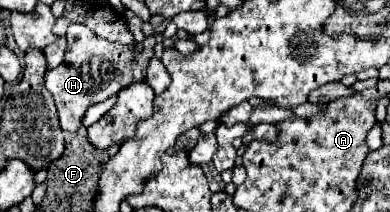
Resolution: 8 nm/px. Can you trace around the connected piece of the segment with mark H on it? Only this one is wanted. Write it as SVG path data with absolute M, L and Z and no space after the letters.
M71 24L67 28L65 58L57 68L47 70L45 76L45 86L53 94L61 128L67 132L77 132L77 128L81 126L81 118L91 104L103 102L115 96L121 88L145 80L149 60L153 58L153 46L155 38L145 38L143 50L137 52L137 44L123 46L119 42L109 42L95 36L95 32L81 24Z

